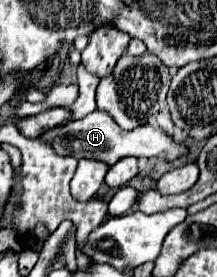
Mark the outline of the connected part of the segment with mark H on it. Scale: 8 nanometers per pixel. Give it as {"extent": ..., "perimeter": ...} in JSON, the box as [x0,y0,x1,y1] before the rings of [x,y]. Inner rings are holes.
{"extent":[41,110,189,166],"perimeter":[[[101,110],[91,112],[83,120],[69,122],[67,126],[57,126],[57,128],[45,132],[45,136],[41,136],[41,140],[51,140],[51,144],[55,146],[57,152],[63,152],[67,156],[73,154],[73,158],[77,158],[77,160],[91,158],[91,160],[101,160],[109,166],[113,166],[117,160],[121,160],[125,156],[135,156],[135,158],[159,158],[161,156],[163,160],[173,162],[189,152],[187,144],[177,142],[173,136],[163,132],[159,126],[141,124],[133,130],[123,130],[115,124],[115,120],[107,112],[101,112]]]}

